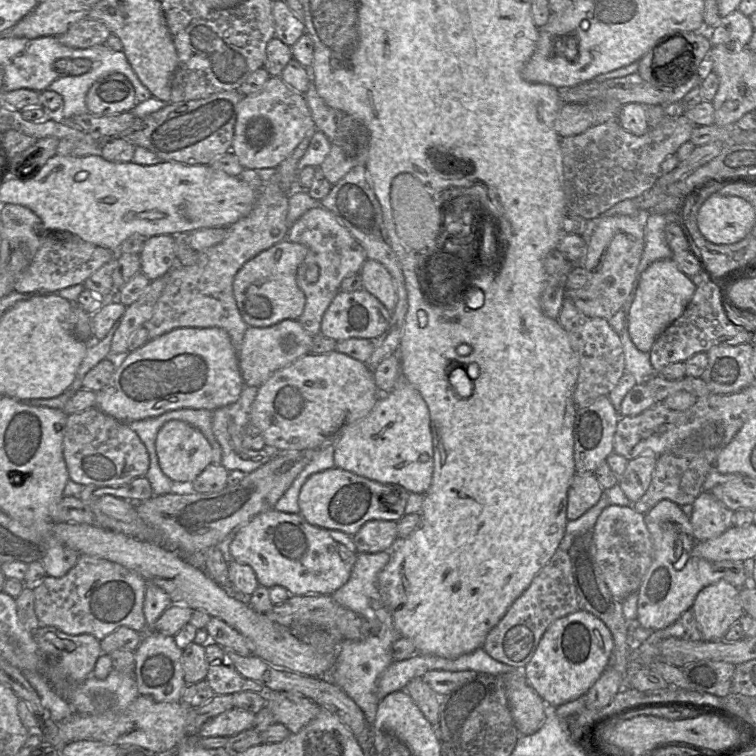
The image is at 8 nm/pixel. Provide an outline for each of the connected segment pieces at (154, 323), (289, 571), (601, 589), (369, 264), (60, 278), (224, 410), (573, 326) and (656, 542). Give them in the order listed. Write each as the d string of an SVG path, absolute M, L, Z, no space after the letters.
M275 174L269 182L265 183L258 190L258 197L251 212L226 227L225 237L220 243L202 252L198 252L197 262L191 266L178 266L176 264L170 270L168 283L154 307L152 317L143 326L148 331L149 340L155 339L177 328L218 327L224 329L229 334L232 342L236 346L238 356L238 347L242 343L249 326L244 322L237 307L233 294L233 280L237 272L247 261L286 239L288 236L288 201L289 194L279 186Z
M268 509L238 527L230 544L232 559L249 565L261 586L279 585L293 596L329 595L350 578L357 557L351 536L308 523L301 514Z
M588 530L576 536L567 553L571 561L579 609L593 614L608 627L614 642L614 652L610 656L608 667L616 669L621 675L625 676L627 664L631 661L632 625L628 630L628 623L623 616L622 601L613 597L601 576L600 569L595 561L593 530Z
M367 259L360 275L363 289L375 296L392 313L397 305L397 294L393 279L385 266Z
M71 232L47 233L32 264L15 283L15 291L34 294L57 293L63 288L83 283L105 263L117 258L117 252L84 241Z
M244 385L240 397L236 402L212 411L213 433L222 449L221 465L229 472L239 470L245 474L249 474L268 462L273 452L281 452L276 449L269 449L267 446L262 450L251 450L243 446L243 432L249 423L250 409L256 397L257 390L257 387Z
M565 297L557 318L567 333L570 344L579 358L579 373L573 394L576 408L585 408L599 396L608 396L625 373L625 357L621 337L599 317L588 317L580 312L570 297Z
M668 499L659 501L644 514L644 521L650 533L653 552L652 562L638 589L638 625L648 630L662 630L690 609L697 594L706 586L725 580L737 588L750 584L744 561L708 561L695 555L696 541L690 518L680 506Z

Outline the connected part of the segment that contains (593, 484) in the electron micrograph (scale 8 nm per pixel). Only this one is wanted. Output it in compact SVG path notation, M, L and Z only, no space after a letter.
M576 472L567 497L567 519L576 520L593 507L603 494L603 489L593 472Z

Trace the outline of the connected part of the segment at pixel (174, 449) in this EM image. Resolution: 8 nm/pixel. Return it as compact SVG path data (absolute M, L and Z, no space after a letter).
M180 421L166 422L156 437L156 453L163 473L176 485L189 485L212 463L212 448L205 436L192 425Z

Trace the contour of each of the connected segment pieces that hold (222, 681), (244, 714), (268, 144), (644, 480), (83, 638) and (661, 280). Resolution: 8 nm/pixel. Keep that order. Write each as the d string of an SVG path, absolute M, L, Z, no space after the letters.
M210 642L205 650L208 662L206 681L216 695L230 695L243 691L264 693L265 687L260 683L244 678L226 656L224 649Z
M237 708L225 711L206 721L198 732L198 736L231 737L240 732L253 729L255 714Z
M270 76L263 88L243 96L238 104L231 150L244 169L277 168L299 145L308 132L316 127L304 94L292 89L278 76Z
M647 455L629 460L624 473L618 476L618 485L632 503L648 490L657 459L655 455Z
M52 626L38 627L33 631L33 637L43 659L40 673L56 693L67 701L74 687L92 676L96 661L102 654L100 640L90 634L67 634Z
M671 258L657 260L647 267L638 279L627 316L629 336L638 350L650 353L657 338L682 315L696 288L695 283L677 268Z

